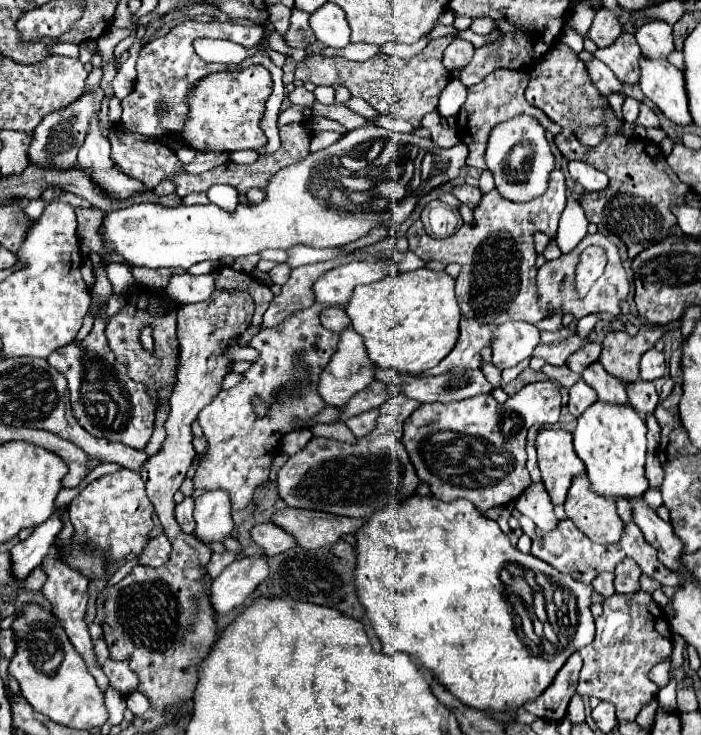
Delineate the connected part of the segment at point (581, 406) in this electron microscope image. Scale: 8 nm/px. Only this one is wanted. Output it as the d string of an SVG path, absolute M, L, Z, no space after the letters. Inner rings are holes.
M579 380L577 384L573 384L573 386L569 388L569 396L571 396L571 398L569 398L567 408L569 408L569 412L571 412L575 418L579 418L579 416L583 414L583 410L597 400L597 392L593 392L583 380Z

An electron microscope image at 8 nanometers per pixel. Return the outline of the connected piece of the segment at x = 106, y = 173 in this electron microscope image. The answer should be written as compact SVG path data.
M97 118L91 120L89 134L85 144L79 150L77 166L83 174L91 178L93 184L109 198L109 200L133 200L137 194L145 194L147 188L143 182L129 178L127 174L119 172L117 166L109 158L109 140L101 136Z

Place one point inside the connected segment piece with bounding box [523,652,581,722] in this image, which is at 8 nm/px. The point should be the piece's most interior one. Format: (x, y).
(551, 704)

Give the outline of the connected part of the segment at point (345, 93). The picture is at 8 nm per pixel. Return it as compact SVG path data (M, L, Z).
M333 86L335 88L335 104L333 106L313 106L313 114L315 116L325 116L325 118L331 118L331 120L337 120L343 128L347 130L353 130L353 128L359 128L359 126L365 126L369 124L363 116L355 114L349 106L347 106L347 100L351 98L349 90L343 88L343 86Z

